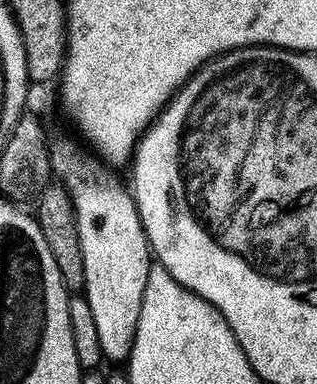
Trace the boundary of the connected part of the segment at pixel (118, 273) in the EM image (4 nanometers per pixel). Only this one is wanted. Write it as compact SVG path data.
M58 142L55 146L53 143L49 147L49 156L53 173L63 178L59 179L69 190L74 205L80 252L84 256L84 296L88 300L88 308L92 308L92 321L95 322L96 332L100 335L103 359L107 363L125 363L132 352L136 324L140 320L140 304L144 304L144 288L148 284L148 272L152 265L152 251L146 240L134 195L127 187L125 190L116 179L110 178L111 171L105 165L82 158L81 152L70 142Z

